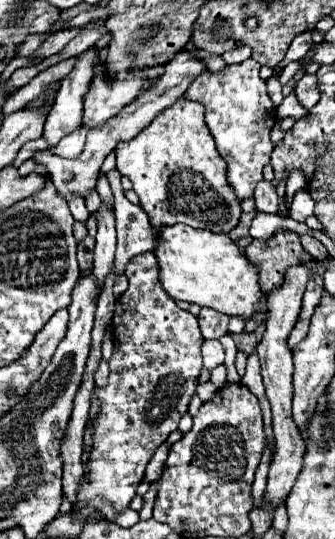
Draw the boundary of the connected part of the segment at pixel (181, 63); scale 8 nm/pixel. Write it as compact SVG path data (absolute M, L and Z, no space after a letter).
M180 50L170 62L166 62L164 66L164 74L160 74L156 80L148 80L148 86L140 90L140 94L136 96L134 102L126 104L116 116L112 116L104 126L100 128L94 128L90 130L90 140L86 140L86 146L82 150L82 154L74 160L66 160L66 158L60 158L56 154L52 154L50 150L38 150L34 152L32 160L36 164L44 164L48 174L54 178L54 184L58 188L58 192L68 200L70 194L80 194L80 196L86 196L94 186L96 186L96 178L98 178L98 172L100 172L100 166L104 162L104 158L116 148L116 144L120 140L130 140L134 138L142 128L146 128L152 118L156 114L160 114L162 108L170 106L170 102L176 102L180 96L184 96L184 92L188 90L190 82L200 76L202 72L206 72L206 64L202 58L196 56L196 52L190 52L190 50Z

